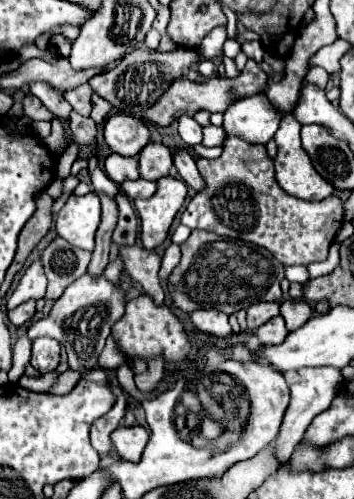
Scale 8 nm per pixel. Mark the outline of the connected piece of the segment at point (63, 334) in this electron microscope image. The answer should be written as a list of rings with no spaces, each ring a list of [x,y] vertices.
[[[83,274],[71,286],[65,288],[63,296],[53,304],[51,314],[43,320],[37,320],[27,330],[29,338],[49,336],[61,342],[67,348],[69,366],[79,372],[87,372],[97,366],[97,356],[105,348],[105,340],[111,334],[111,326],[125,314],[125,290],[109,282],[105,276],[93,278],[91,274]]]

